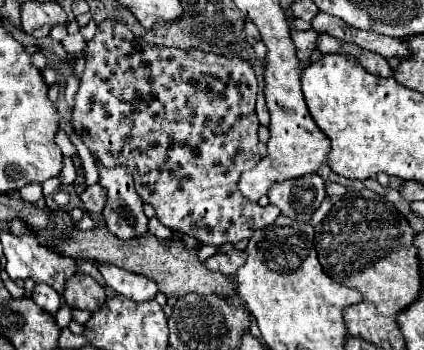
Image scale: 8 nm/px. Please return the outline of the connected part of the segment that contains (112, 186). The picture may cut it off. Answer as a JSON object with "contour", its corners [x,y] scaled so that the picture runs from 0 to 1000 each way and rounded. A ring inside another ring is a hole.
{"contour":[[[231,449],[222,460],[236,500],[231,523],[255,546],[255,574],[241,603],[255,660],[283,683],[340,671],[349,660],[349,620],[335,603],[340,574],[325,563],[302,483],[250,483],[231,471]]]}

